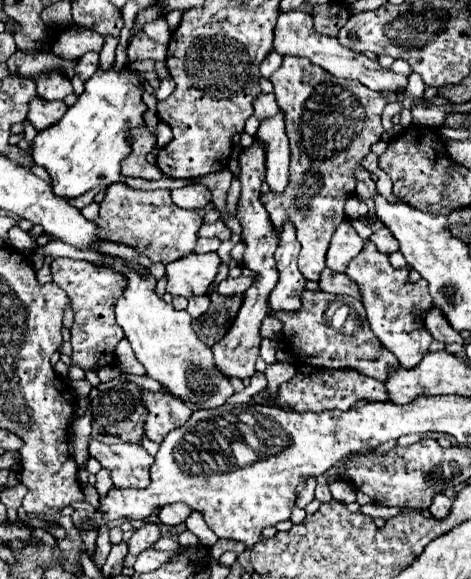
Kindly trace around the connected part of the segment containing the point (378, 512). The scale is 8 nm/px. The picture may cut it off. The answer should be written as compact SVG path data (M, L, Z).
M372 502L372 504L360 506L360 512L370 516L370 518L384 518L384 520L388 520L388 518L396 516L400 512L400 508L388 508L388 506L380 506L380 504Z

